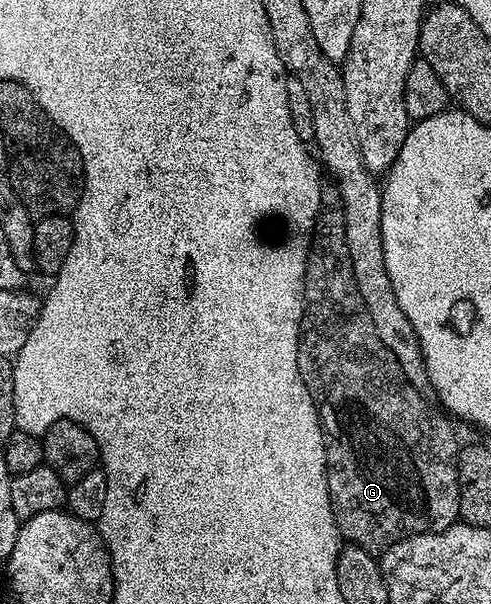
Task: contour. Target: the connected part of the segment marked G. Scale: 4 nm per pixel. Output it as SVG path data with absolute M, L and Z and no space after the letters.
M339 207L324 208L315 218L315 232L311 238L311 248L307 250L307 270L303 276L303 323L299 327L297 363L301 371L301 379L311 396L314 397L315 406L319 408L319 422L323 425L323 435L327 439L327 486L331 496L331 509L335 512L335 525L350 544L360 545L363 549L379 551L418 533L440 533L460 520L459 451L461 441L455 438L455 429L450 425L452 422L434 404L431 406L419 394L422 392L412 385L405 371L401 371L401 363L397 363L393 351L389 351L389 347L381 343L381 335L377 335L377 327L373 327L373 319L369 319L369 307L365 307L365 299L361 299L361 291L357 291L357 279L353 279L353 263L349 259L349 247L345 239L345 215Z

